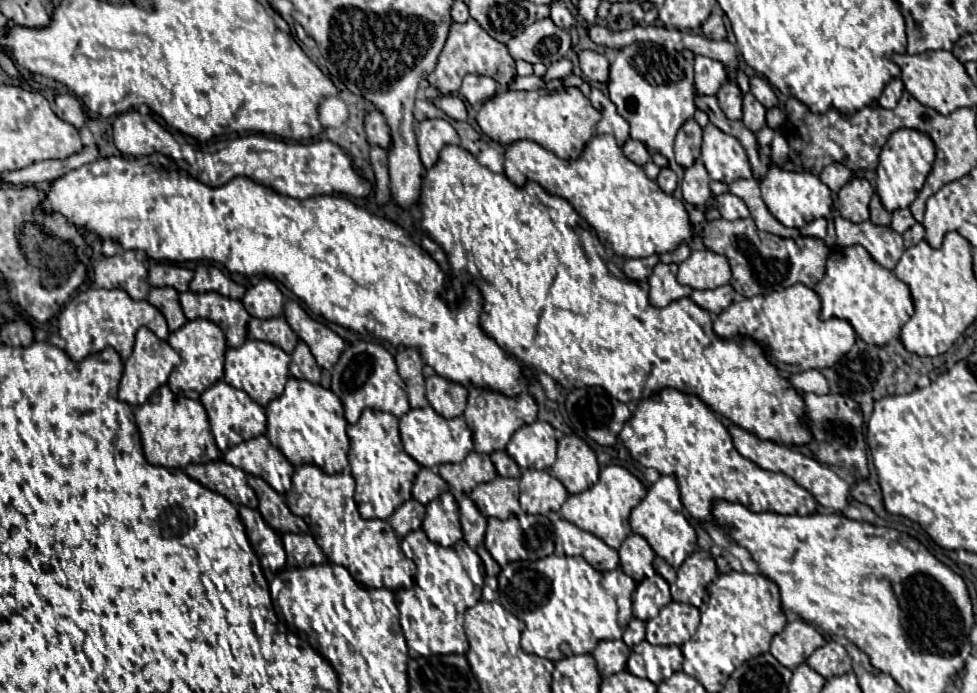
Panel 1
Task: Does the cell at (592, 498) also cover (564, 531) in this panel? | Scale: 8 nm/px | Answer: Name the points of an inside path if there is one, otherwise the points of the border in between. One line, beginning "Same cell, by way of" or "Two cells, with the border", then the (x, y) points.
Two cells, with the border (558, 516), (565, 518), (568, 522), (572, 522), (572, 524), (576, 524), (578, 528), (594, 534), (594, 536), (603, 540), (610, 548), (617, 549)

